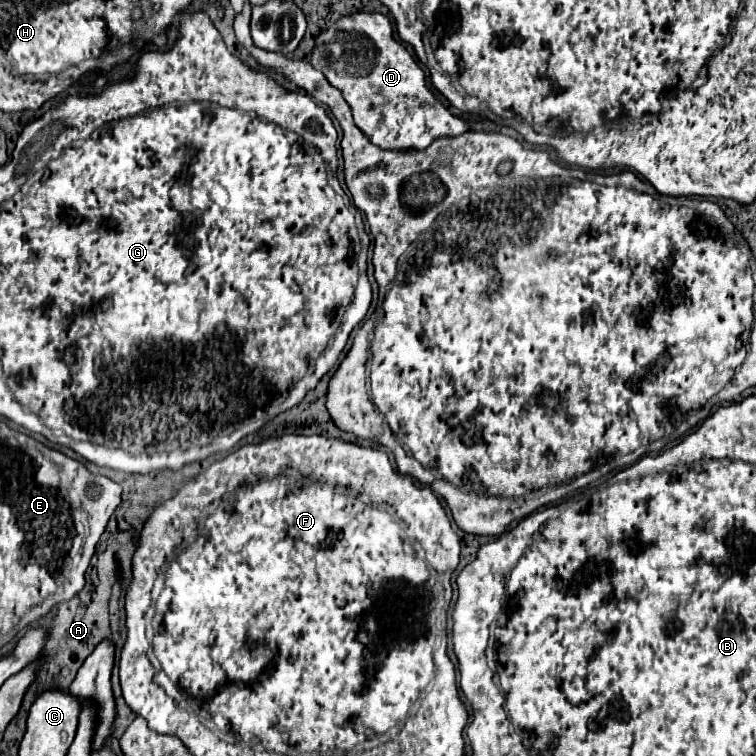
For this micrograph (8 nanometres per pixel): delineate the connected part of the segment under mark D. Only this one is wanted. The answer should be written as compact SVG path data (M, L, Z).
M359 12L341 18L317 38L311 64L343 92L343 98L353 110L355 124L373 144L385 150L421 150L435 138L457 136L467 130L463 120L455 118L435 100L423 70L403 44L393 38L391 20L383 14Z

